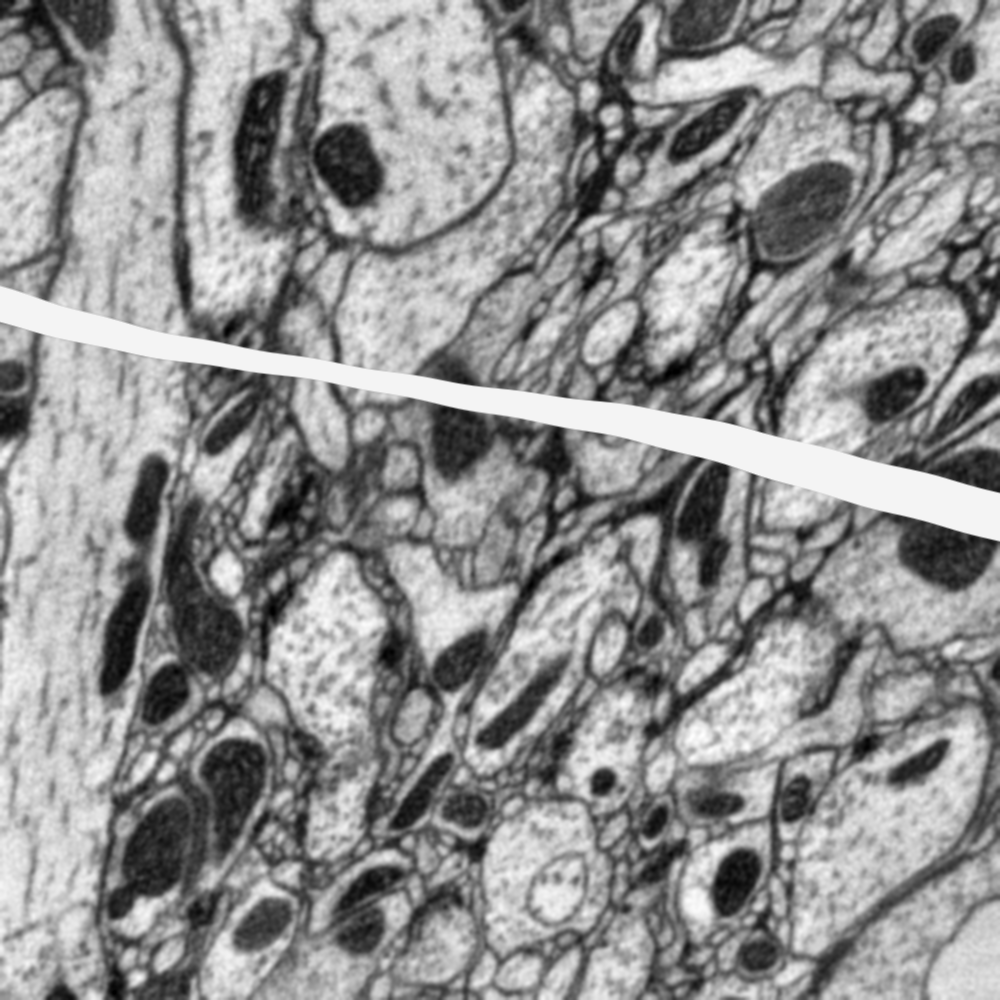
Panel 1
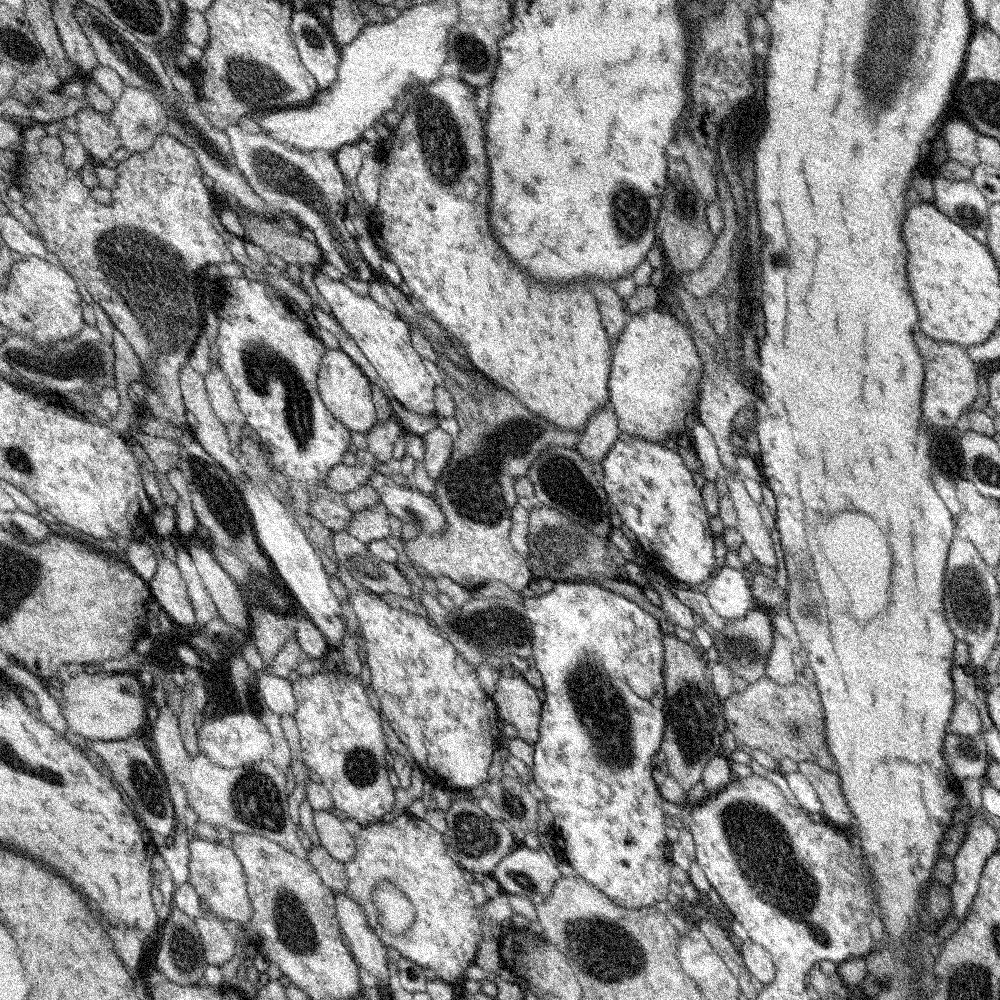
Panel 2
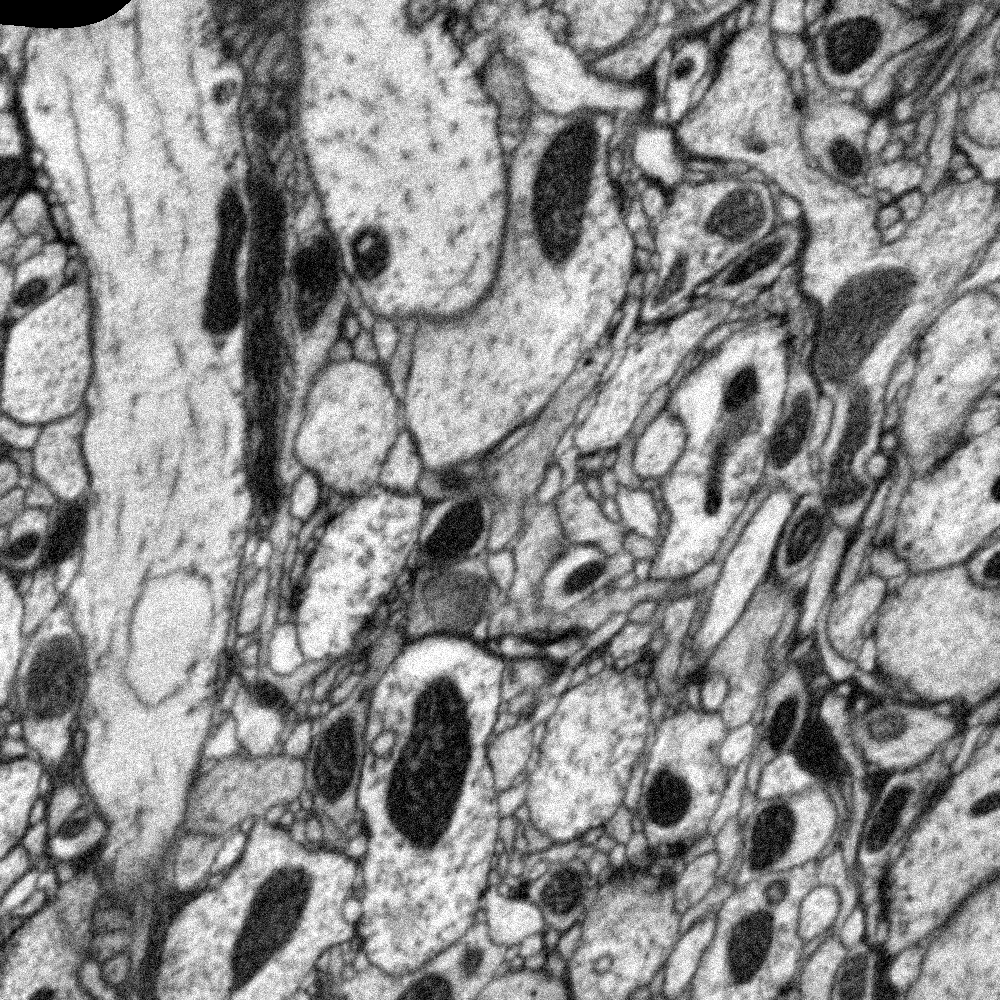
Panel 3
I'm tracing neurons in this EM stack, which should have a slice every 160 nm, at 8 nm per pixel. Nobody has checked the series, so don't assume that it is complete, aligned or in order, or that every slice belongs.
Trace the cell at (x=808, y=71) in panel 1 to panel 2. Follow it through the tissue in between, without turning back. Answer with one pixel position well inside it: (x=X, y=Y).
(x=380, y=66)

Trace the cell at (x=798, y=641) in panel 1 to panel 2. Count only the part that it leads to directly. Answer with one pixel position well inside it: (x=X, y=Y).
(x=239, y=740)

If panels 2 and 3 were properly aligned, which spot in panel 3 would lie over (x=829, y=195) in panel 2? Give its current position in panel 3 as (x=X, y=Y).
(x=173, y=264)

